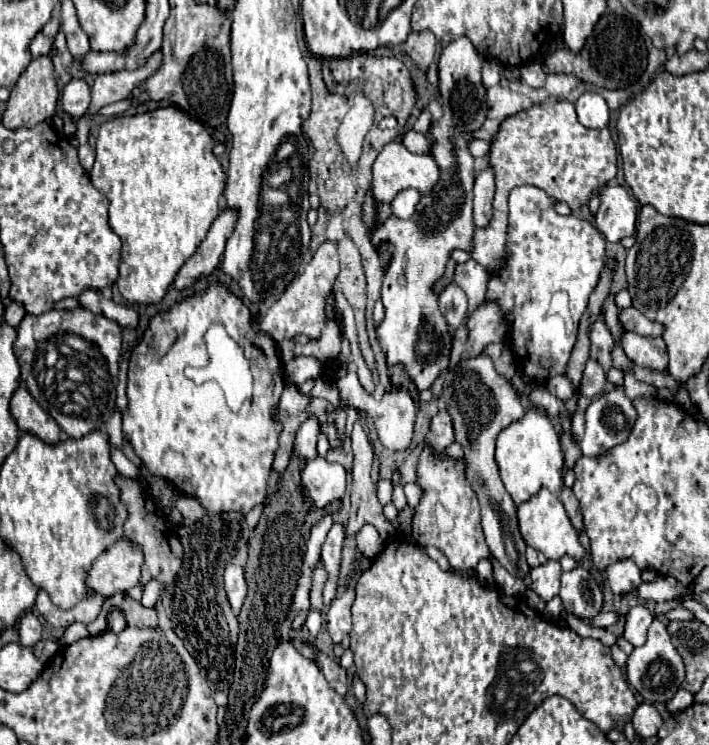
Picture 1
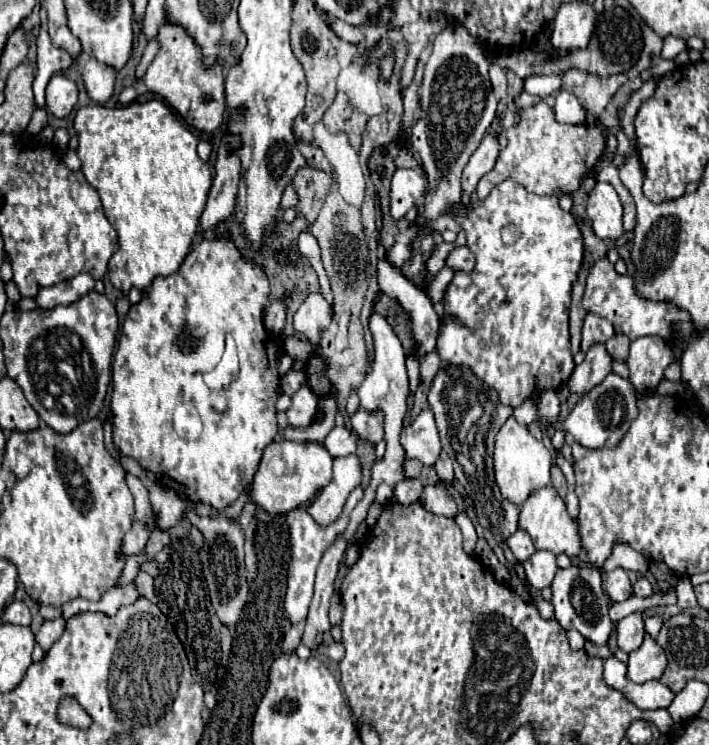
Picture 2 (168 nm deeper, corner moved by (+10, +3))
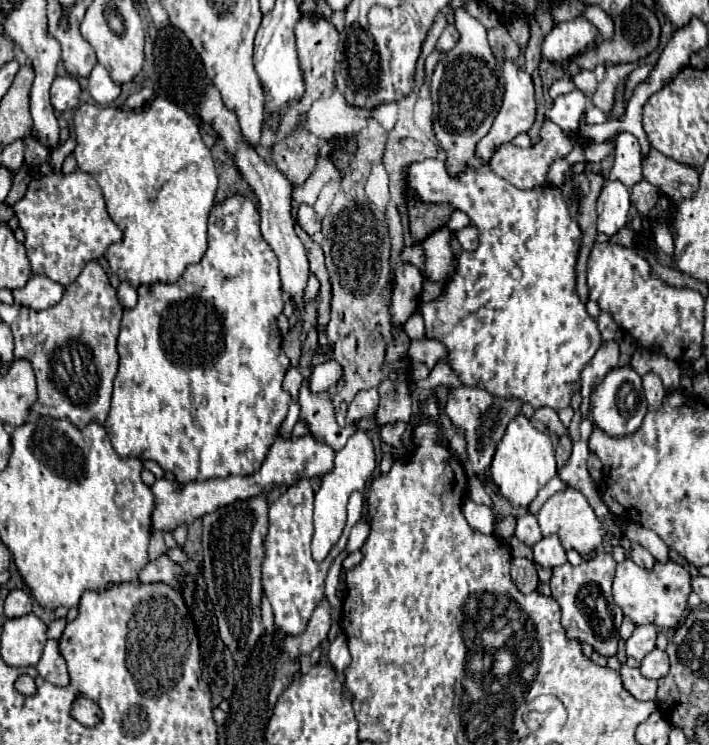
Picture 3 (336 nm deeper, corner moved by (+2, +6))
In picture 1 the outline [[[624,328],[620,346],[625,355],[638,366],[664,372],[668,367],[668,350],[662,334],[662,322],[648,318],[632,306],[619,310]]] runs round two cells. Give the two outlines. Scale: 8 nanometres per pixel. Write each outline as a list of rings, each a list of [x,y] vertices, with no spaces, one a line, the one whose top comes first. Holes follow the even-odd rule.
[[[632,306],[619,310],[618,317],[624,331],[635,332],[646,338],[662,337],[664,326],[662,322],[656,322],[648,318]]]
[[[624,331],[620,346],[625,355],[638,366],[664,372],[668,367],[668,350],[663,337],[646,338]]]

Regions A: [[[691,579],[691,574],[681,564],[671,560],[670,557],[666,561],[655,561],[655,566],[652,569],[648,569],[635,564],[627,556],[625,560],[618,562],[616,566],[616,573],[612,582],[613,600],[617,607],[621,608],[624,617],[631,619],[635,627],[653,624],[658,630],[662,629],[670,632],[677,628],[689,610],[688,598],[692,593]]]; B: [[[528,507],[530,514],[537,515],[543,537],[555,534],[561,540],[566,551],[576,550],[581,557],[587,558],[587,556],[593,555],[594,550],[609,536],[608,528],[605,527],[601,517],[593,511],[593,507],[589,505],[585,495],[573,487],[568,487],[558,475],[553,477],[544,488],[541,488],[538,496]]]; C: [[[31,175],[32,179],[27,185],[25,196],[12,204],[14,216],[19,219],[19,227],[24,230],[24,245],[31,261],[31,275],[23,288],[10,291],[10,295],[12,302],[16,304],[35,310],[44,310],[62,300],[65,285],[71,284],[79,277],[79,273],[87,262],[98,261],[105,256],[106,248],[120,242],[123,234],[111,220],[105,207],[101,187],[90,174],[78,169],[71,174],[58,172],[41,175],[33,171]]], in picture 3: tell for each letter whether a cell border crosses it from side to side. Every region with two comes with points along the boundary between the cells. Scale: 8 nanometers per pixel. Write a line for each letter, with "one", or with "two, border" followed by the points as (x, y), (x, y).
A: one
B: two, border (567, 487), (553, 493), (535, 513)
C: two, border (31, 275), (35, 273), (46, 275), (63, 287)

